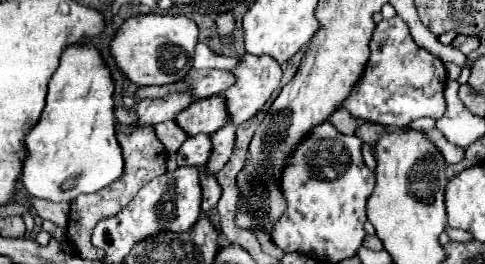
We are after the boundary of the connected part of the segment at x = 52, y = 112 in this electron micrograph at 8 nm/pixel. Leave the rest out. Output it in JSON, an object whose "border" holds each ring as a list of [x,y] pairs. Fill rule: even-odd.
{"border":[[[72,44],[62,52],[60,66],[50,78],[46,108],[32,132],[26,136],[28,158],[22,168],[22,182],[36,198],[52,202],[72,202],[78,194],[92,194],[106,188],[124,172],[124,156],[116,138],[114,116],[114,80],[102,52],[92,44]]]}

